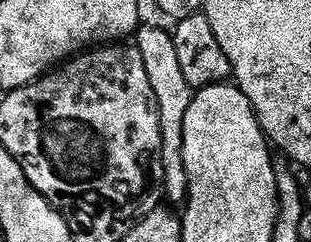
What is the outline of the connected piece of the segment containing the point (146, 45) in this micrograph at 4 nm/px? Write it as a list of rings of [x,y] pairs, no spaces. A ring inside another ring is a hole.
[[[143,25],[138,30],[137,48],[141,51],[141,59],[145,59],[145,71],[149,75],[149,87],[153,87],[155,102],[159,108],[161,119],[161,135],[163,136],[163,185],[167,188],[167,197],[179,203],[187,200],[187,172],[183,158],[183,128],[185,115],[189,111],[189,103],[193,96],[191,84],[181,71],[181,62],[177,59],[175,38],[166,28],[157,25]]]

